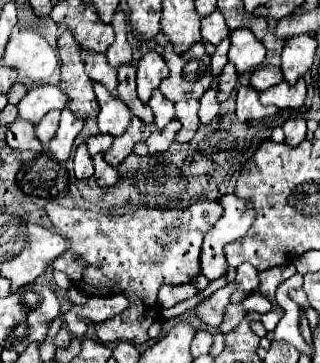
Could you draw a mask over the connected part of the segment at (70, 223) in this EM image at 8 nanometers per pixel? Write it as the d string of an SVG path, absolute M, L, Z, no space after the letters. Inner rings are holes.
M47 201L45 211L53 229L69 243L65 253L53 261L53 269L67 273L85 295L125 293L129 299L127 311L95 325L99 341L129 341L137 345L149 339L147 329L159 317L155 303L159 287L183 285L201 273L199 253L203 237L223 215L223 207L217 201L197 201L187 209L137 209L127 215L101 215Z

